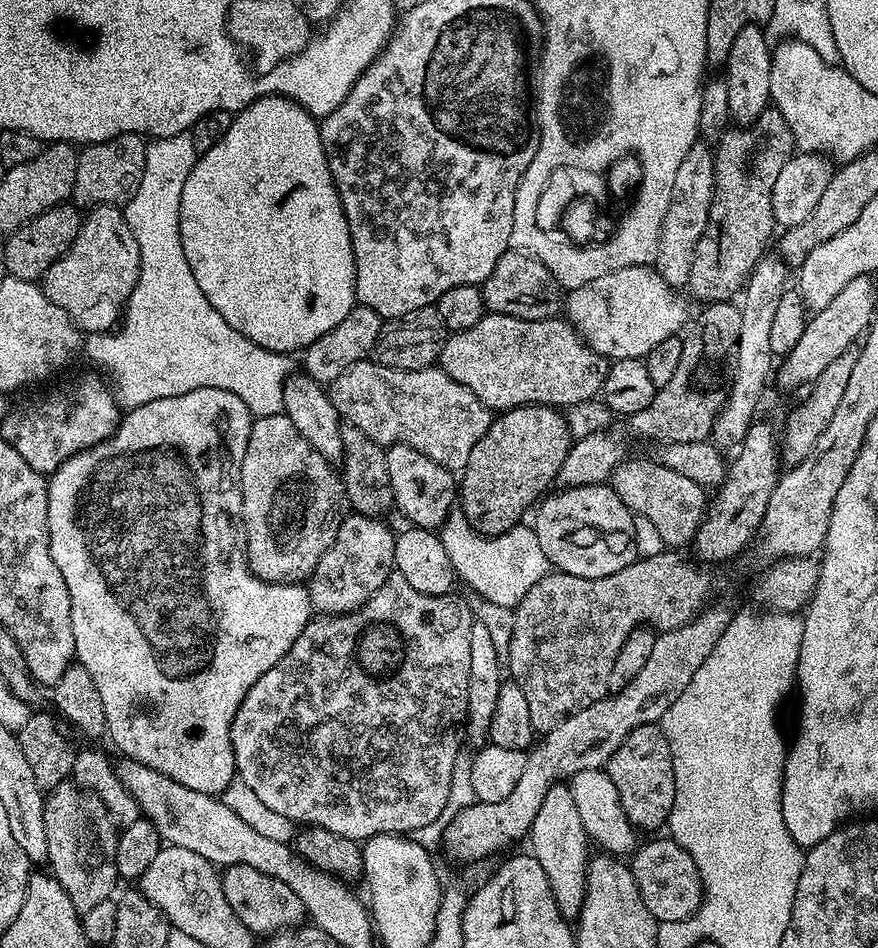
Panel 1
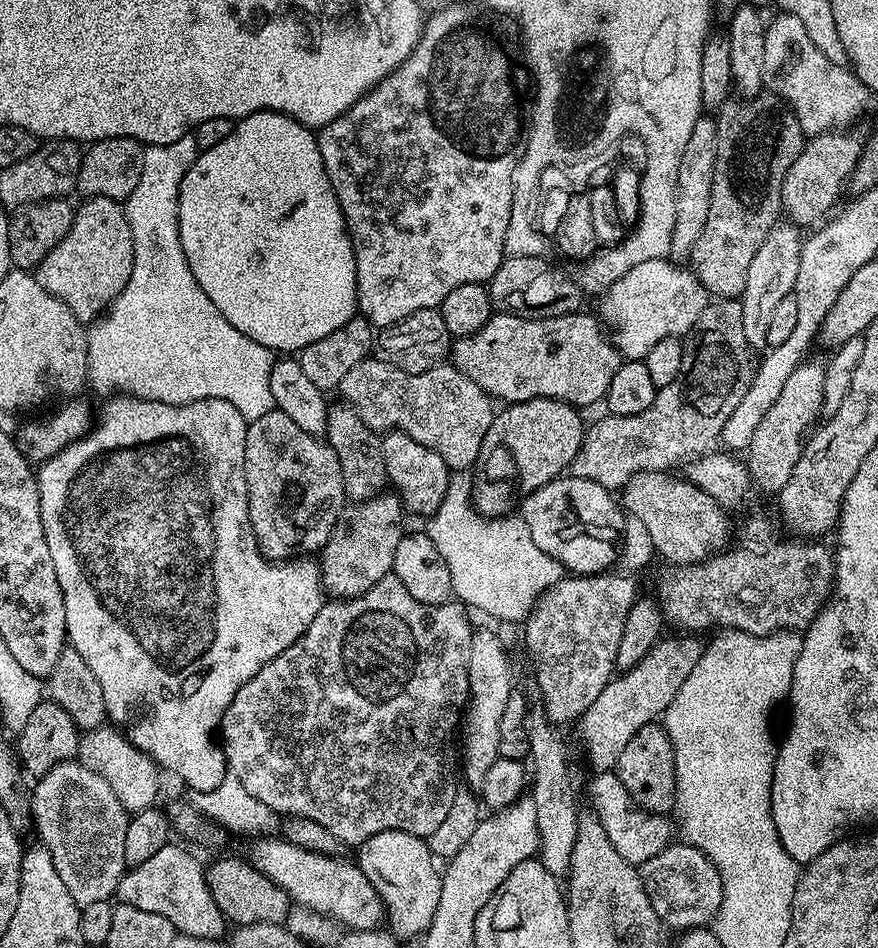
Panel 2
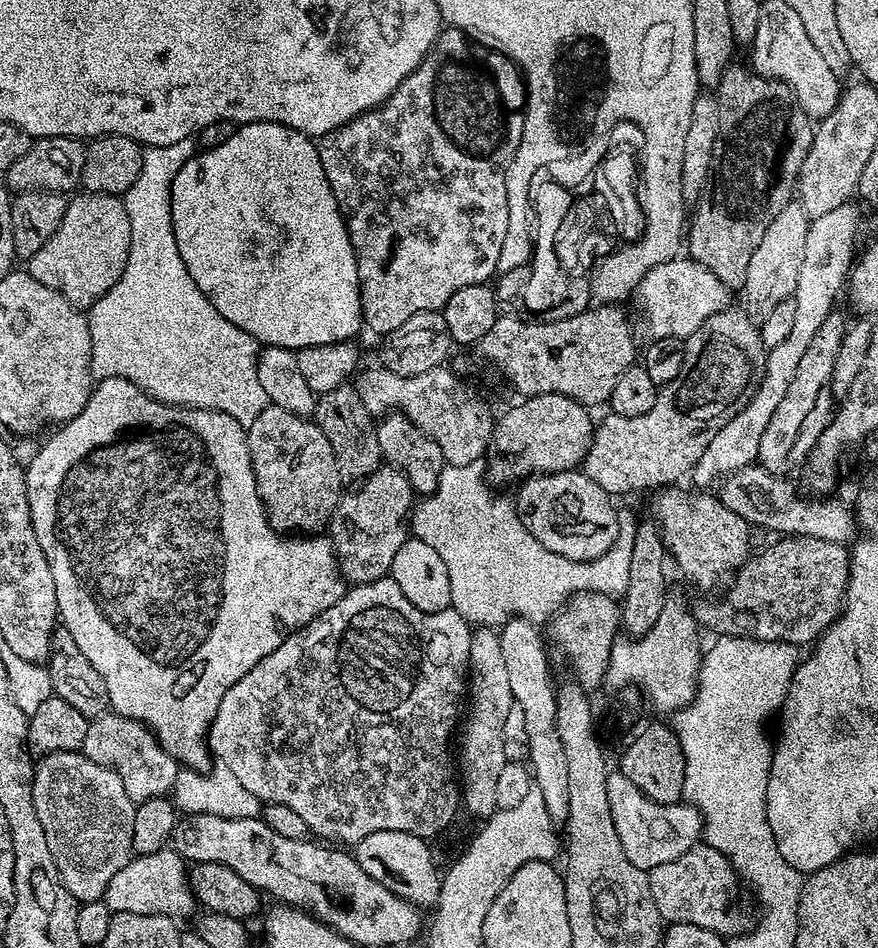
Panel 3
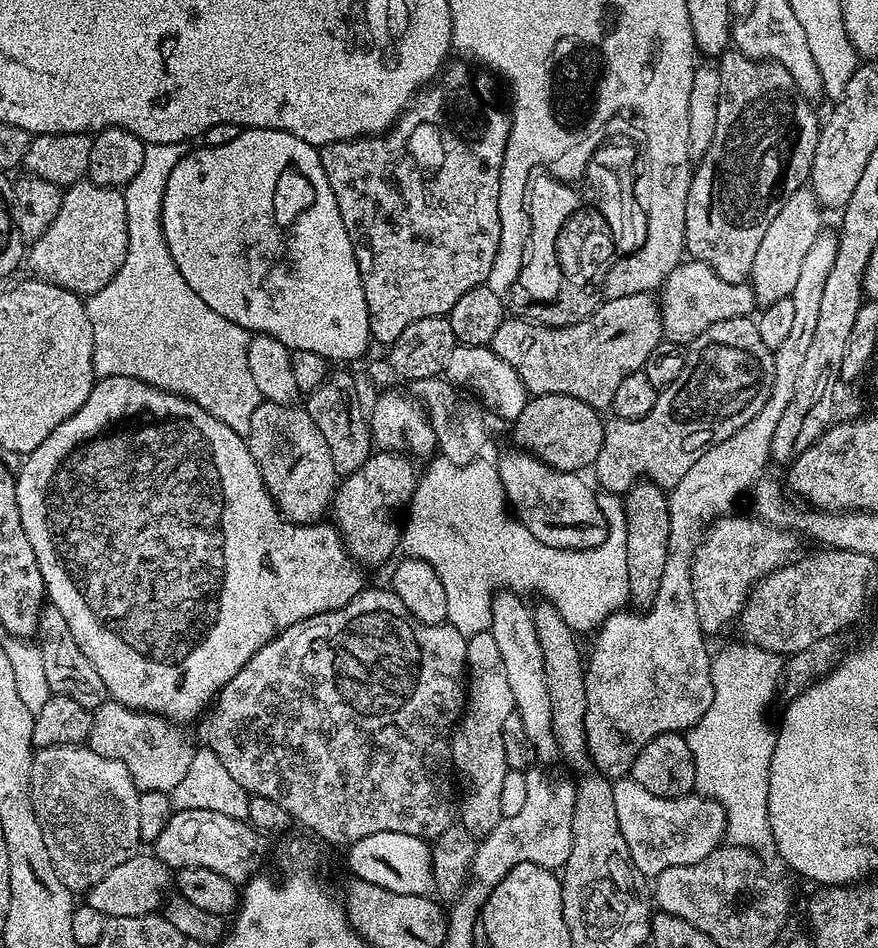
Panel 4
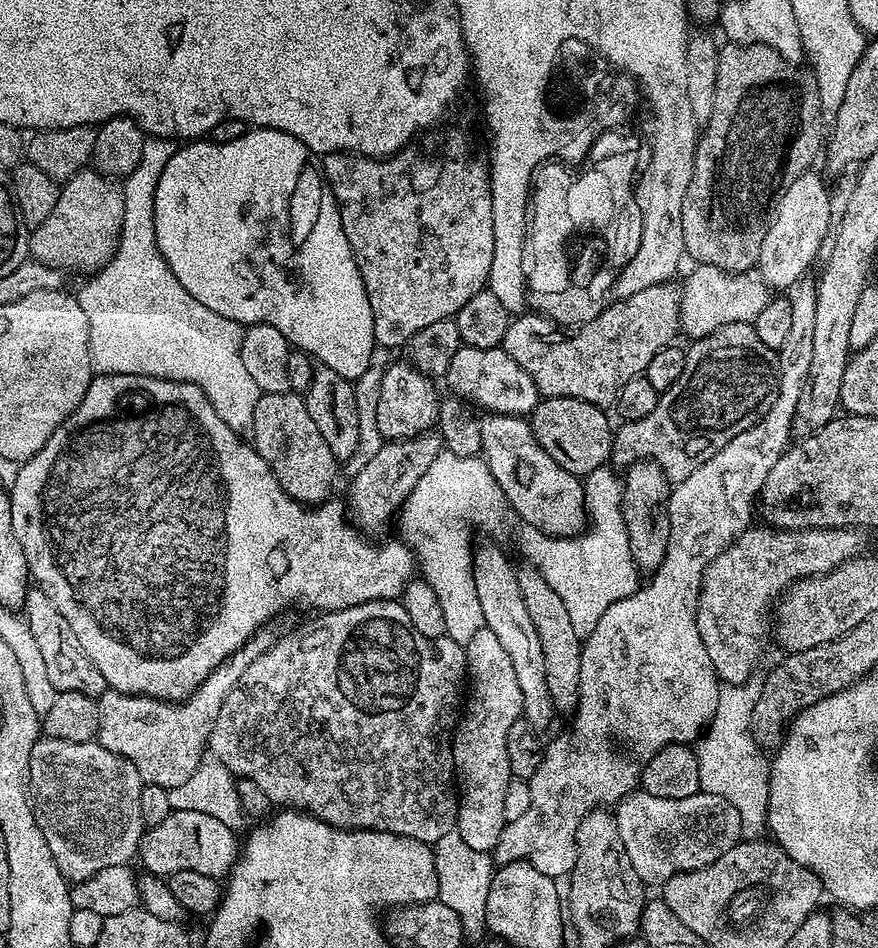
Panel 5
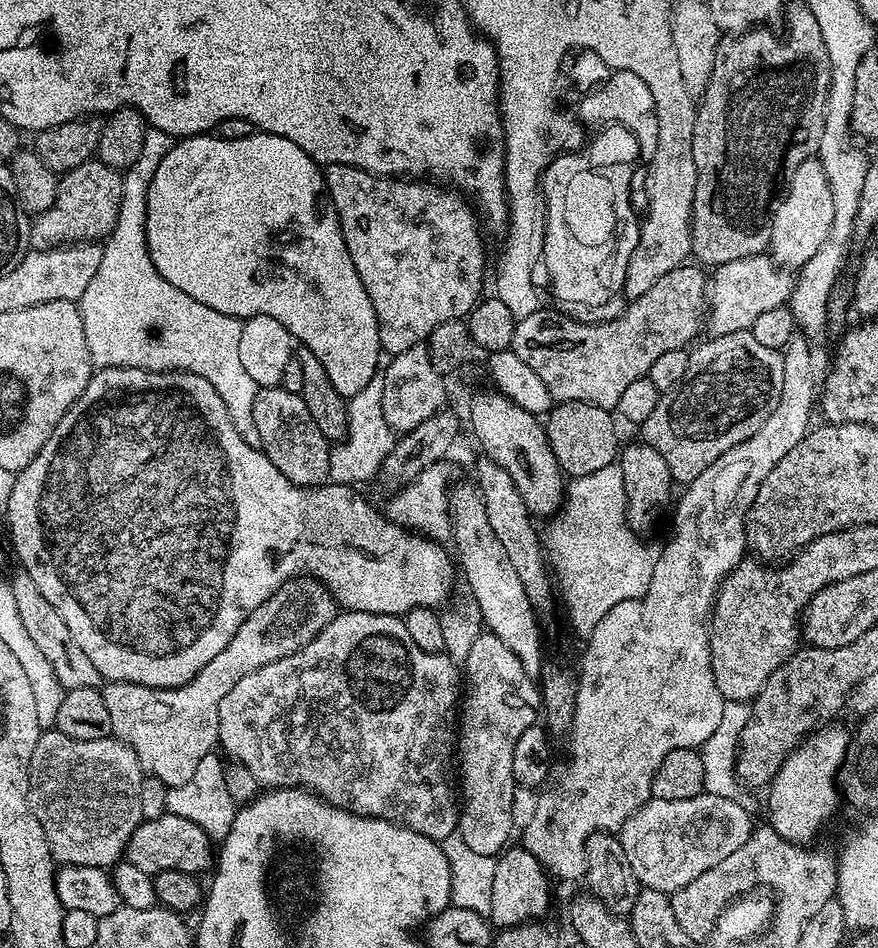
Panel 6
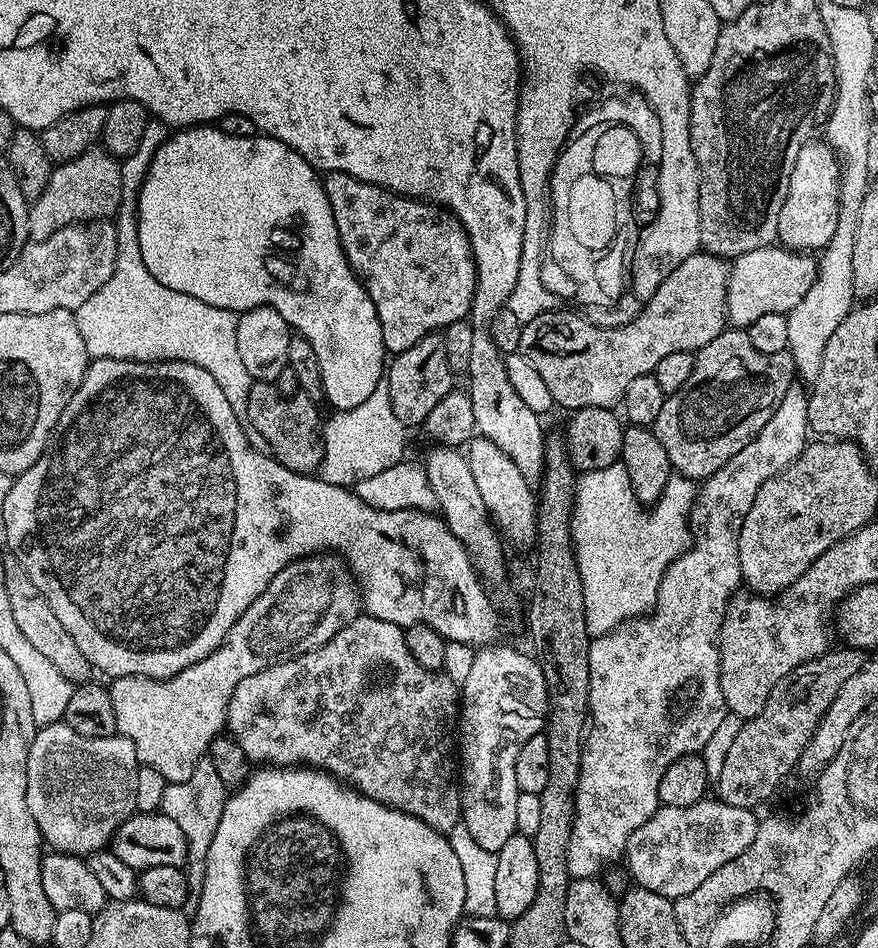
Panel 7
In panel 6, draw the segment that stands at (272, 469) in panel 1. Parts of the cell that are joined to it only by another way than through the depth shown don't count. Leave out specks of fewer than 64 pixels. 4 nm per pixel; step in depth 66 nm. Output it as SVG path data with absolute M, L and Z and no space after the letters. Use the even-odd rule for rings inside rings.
M277 386L259 389L254 398L254 426L258 426L260 451L300 488L318 488L329 479L332 449L330 442L318 430L306 402L298 393Z

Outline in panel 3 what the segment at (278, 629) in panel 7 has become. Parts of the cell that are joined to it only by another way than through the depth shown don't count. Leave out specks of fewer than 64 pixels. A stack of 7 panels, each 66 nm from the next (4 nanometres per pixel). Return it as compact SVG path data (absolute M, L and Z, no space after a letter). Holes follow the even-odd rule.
M111 710L91 717L82 751L90 762L98 762L98 766L106 766L117 772L126 786L126 794L130 794L134 802L168 796L172 791L178 761L158 743L156 735L138 720L119 716Z

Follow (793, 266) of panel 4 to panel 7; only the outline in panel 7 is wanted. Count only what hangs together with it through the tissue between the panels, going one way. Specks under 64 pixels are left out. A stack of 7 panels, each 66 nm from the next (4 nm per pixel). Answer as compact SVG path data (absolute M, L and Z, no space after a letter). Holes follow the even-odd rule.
M809 142L798 150L794 170L790 170L786 202L782 202L782 210L778 214L778 240L785 248L823 250L834 236L834 226L838 226L840 159L827 142L816 143Z

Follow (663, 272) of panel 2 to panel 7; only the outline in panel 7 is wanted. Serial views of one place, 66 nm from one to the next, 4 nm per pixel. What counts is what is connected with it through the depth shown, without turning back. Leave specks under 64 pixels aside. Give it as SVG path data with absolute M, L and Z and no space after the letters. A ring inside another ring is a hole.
M769 246L735 257L728 277L728 320L736 330L746 330L762 314L788 313L798 306L816 277L818 260L804 250Z

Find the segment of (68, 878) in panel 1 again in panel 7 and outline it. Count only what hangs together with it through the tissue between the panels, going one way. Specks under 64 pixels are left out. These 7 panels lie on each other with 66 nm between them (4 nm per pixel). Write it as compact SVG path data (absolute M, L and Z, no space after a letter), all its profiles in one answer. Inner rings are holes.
M66 723L43 725L26 758L26 806L30 806L30 814L38 822L43 843L52 852L67 852L69 856L81 858L107 849L118 826L137 815L134 802L137 767L134 742L130 738L119 734L110 738L82 738L78 730L70 730Z

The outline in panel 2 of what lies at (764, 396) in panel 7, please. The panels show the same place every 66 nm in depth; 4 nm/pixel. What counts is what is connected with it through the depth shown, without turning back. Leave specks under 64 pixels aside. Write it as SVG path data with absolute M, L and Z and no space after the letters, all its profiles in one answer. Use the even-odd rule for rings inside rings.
M713 299L702 310L702 314L698 314L698 322L694 322L692 331L684 340L682 370L678 370L678 378L674 378L670 386L657 391L652 408L641 416L604 414L597 424L589 423L582 446L572 459L571 475L598 482L598 486L609 490L620 490L634 474L666 472L675 469L676 463L679 465L709 451L719 441L720 432L726 426L730 414L734 414L738 402L742 402L753 375L754 350L746 342L746 334L742 331L742 306L739 299Z

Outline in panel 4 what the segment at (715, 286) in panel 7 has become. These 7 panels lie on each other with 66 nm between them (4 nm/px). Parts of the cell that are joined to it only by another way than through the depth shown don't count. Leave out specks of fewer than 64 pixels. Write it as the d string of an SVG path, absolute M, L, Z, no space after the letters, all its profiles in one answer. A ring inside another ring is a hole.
M652 292L605 299L592 316L564 328L551 328L523 318L505 318L490 347L510 362L532 396L566 394L597 410L611 409L622 378L644 367L650 350L665 339L662 304Z

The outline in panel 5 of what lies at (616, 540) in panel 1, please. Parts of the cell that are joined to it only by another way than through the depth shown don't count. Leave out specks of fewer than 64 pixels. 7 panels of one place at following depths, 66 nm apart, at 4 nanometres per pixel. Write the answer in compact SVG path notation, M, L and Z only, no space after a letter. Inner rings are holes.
M488 414L480 420L482 430L482 446L480 452L484 461L490 466L490 474L498 482L502 490L507 507L512 508L524 519L523 523L530 528L545 532L548 536L579 536L586 527L586 513L584 511L584 486L581 477L562 470L546 450L536 440L531 423L522 416L497 416Z

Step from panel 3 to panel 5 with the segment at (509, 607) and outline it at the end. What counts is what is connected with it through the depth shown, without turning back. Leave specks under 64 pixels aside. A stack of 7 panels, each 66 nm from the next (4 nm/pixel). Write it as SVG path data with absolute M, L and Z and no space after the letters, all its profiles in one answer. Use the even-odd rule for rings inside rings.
M445 450L434 458L426 474L418 478L418 486L414 486L410 498L406 498L398 513L399 535L416 557L423 579L442 602L446 635L465 646L484 627L484 615L472 573L474 543L471 524L476 528L488 528L503 512L506 512L504 495L494 474L490 474L490 466L483 455L459 456ZM605 466L583 477L588 525L579 536L548 536L536 528L521 527L521 554L531 567L539 570L546 582L550 582L558 598L562 598L570 613L574 634L582 638L594 634L594 626L598 626L598 618L606 614L607 608L634 594L638 587L638 569L632 561L626 526L622 522L622 480L615 474L611 467Z

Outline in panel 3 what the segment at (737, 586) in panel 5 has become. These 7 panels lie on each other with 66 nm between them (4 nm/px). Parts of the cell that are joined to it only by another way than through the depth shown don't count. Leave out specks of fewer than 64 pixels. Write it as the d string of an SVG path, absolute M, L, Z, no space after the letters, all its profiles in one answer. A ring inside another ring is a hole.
M669 486L659 489L655 493L656 496L652 500L652 516L660 530L660 537L664 540L664 546L667 555L674 563L680 567L680 572L693 584L696 588L701 588L701 593L708 594L712 587L729 574L735 573L749 559L748 552L748 532L750 526L742 518L738 518L738 514L734 514L734 510L730 510L724 505L719 495L704 496L708 494L696 494L691 500L686 493L680 489L680 486Z

